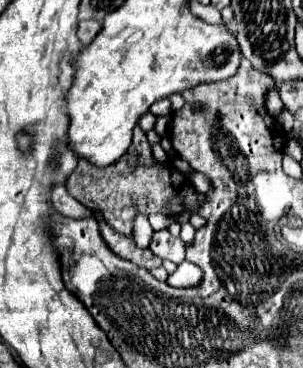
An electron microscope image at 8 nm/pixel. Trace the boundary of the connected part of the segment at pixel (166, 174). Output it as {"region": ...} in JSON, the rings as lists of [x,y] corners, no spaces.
{"region":[[[136,126],[132,146],[124,158],[118,158],[108,168],[96,168],[88,160],[80,160],[66,182],[66,190],[90,210],[100,212],[116,232],[122,232],[128,238],[132,238],[132,220],[136,214],[176,216],[190,210],[196,200],[204,202],[204,194],[198,194],[184,174],[176,172],[172,166],[160,166],[152,160],[150,144],[140,126]]]}

